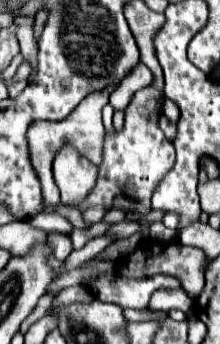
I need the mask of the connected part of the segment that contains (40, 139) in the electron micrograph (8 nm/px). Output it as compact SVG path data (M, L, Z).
M111 84L109 88L103 88L101 92L89 94L73 112L69 118L61 122L51 122L51 120L37 120L29 126L27 130L27 144L29 144L29 160L33 164L33 170L37 172L37 178L41 182L43 198L49 208L60 204L60 191L57 184L53 182L51 174L51 162L55 158L55 152L61 148L63 142L73 144L85 158L89 158L93 164L101 164L101 150L103 150L103 138L105 138L105 128L101 122L101 108L107 104L109 94L117 88L117 84Z

